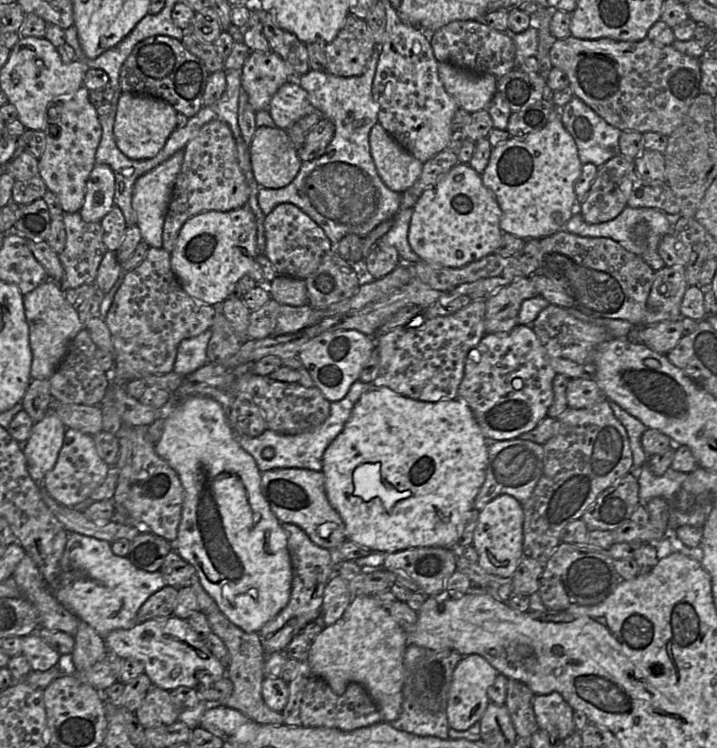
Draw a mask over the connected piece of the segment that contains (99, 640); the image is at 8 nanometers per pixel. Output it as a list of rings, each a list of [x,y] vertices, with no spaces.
[[[78,619],[77,632],[74,637],[72,661],[76,671],[91,667],[107,652],[104,639],[83,620]]]

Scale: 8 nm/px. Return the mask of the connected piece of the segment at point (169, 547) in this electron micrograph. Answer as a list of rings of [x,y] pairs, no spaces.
[[[141,532],[130,543],[128,558],[138,569],[159,571],[165,557],[173,550],[173,543],[152,532]]]

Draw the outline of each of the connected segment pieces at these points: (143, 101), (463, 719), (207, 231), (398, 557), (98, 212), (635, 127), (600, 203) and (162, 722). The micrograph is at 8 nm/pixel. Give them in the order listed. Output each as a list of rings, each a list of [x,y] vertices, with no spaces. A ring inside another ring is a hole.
[[[122,92],[114,122],[114,140],[118,149],[132,160],[153,158],[163,148],[177,126],[177,111],[168,102],[146,94]]]
[[[471,654],[462,658],[453,672],[445,710],[450,728],[466,731],[480,722],[490,703],[487,691],[497,676],[498,671],[483,656]]]
[[[246,205],[237,208],[231,211],[220,212],[220,211],[209,211],[205,213],[198,214],[186,221],[183,227],[180,230],[176,247],[171,253],[171,267],[172,270],[177,277],[179,283],[181,284],[183,290],[195,299],[198,302],[202,302],[214,307],[219,307],[226,299],[228,299],[229,294],[231,293],[233,287],[239,282],[239,280],[244,275],[249,275],[252,277],[256,282],[259,282],[264,278],[262,268],[258,262],[258,256],[260,254],[259,248],[257,246],[257,222],[254,213],[248,208]]]
[[[416,547],[385,554],[383,568],[403,570],[426,596],[437,596],[457,570],[454,550]]]
[[[95,163],[87,181],[79,211],[86,222],[100,222],[114,206],[115,177],[107,164]]]
[[[570,35],[563,39],[556,39],[550,49],[550,60],[553,67],[562,70],[567,75],[569,86],[571,87],[574,96],[582,100],[608,124],[620,131],[637,131],[641,134],[655,132],[668,137],[682,123],[694,98],[700,93],[700,60],[680,53],[672,45],[654,43],[647,37],[640,41],[618,41],[610,38],[599,38],[595,40],[579,39]]]
[[[620,154],[608,160],[598,168],[585,200],[582,203],[576,201],[576,212],[580,212],[588,224],[616,218],[627,207],[634,171],[634,159]]]
[[[152,685],[135,714],[145,728],[168,726],[178,721],[170,692]]]

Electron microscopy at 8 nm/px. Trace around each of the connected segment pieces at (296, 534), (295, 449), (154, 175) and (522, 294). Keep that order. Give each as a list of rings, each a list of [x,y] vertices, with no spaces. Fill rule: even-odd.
[[[282,523],[281,525],[287,536],[287,547],[291,558],[292,588],[286,607],[257,633],[262,639],[262,644],[263,640],[274,635],[292,618],[304,618],[306,622],[314,622],[321,615],[324,590],[333,576],[333,564],[336,562],[333,550],[314,544],[299,526],[291,523]]]
[[[360,380],[354,382],[343,399],[330,403],[329,417],[322,424],[310,431],[296,435],[286,435],[267,429],[258,437],[246,437],[235,432],[234,437],[239,445],[254,458],[261,473],[272,469],[283,468],[301,468],[322,471],[322,459],[326,448],[343,430],[360,396],[372,388],[372,386],[372,383],[364,383]],[[266,447],[271,447],[275,450],[274,457],[269,460],[262,457],[262,451]]]
[[[184,150],[177,151],[168,160],[158,165],[153,170],[140,176],[135,184],[132,195],[132,206],[137,214],[137,226],[142,235],[142,240],[150,247],[163,247],[163,227],[168,211],[169,202],[177,176],[181,170]]]
[[[530,277],[504,286],[486,298],[485,332],[506,333],[518,325],[518,314],[524,300],[538,296]]]

